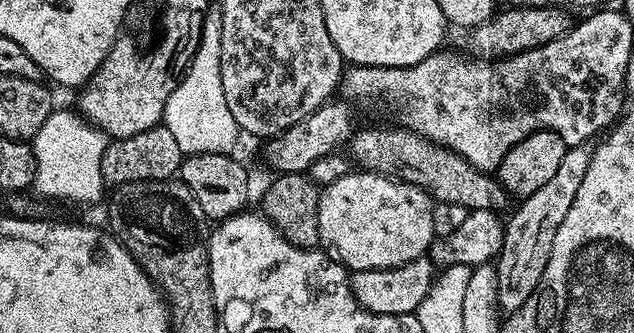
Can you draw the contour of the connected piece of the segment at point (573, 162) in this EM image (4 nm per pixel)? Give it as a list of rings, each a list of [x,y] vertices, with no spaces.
[[[584,144],[569,146],[566,154],[562,154],[558,171],[546,181],[546,186],[523,197],[520,209],[506,220],[504,242],[498,258],[500,264],[496,268],[500,275],[500,306],[505,313],[517,312],[532,297],[538,282],[542,282],[546,262],[550,262],[554,236],[558,234],[558,226],[562,226],[562,218],[566,218],[570,206],[574,206],[578,186],[582,186],[582,178],[586,178],[592,154],[593,149]]]

